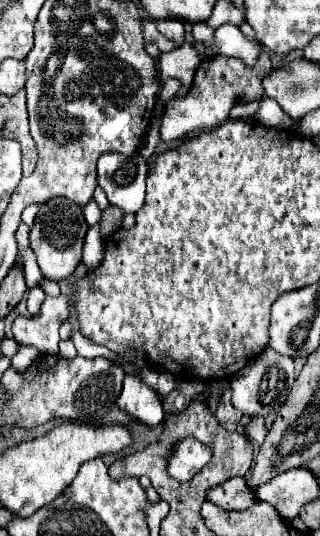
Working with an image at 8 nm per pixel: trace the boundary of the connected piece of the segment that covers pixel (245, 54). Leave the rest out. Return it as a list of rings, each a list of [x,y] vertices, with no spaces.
[[[230,24],[214,30],[214,40],[210,44],[202,44],[194,40],[192,46],[202,60],[212,58],[212,56],[230,56],[230,58],[240,58],[246,64],[254,64],[262,50],[258,42],[244,38],[240,28],[230,26]]]

